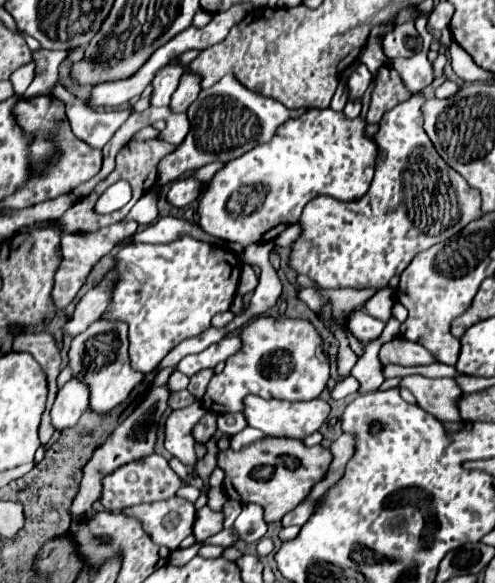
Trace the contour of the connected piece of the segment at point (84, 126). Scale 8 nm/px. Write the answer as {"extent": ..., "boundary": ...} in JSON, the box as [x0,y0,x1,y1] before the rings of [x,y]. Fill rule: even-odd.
{"extent":[52,83,130,149],"boundary":[[[60,83],[54,87],[52,95],[58,97],[60,101],[64,101],[72,133],[96,149],[104,149],[104,145],[112,139],[116,129],[130,115],[130,109],[92,111],[90,107],[84,105],[84,101],[80,101],[80,97],[66,91]]]}

